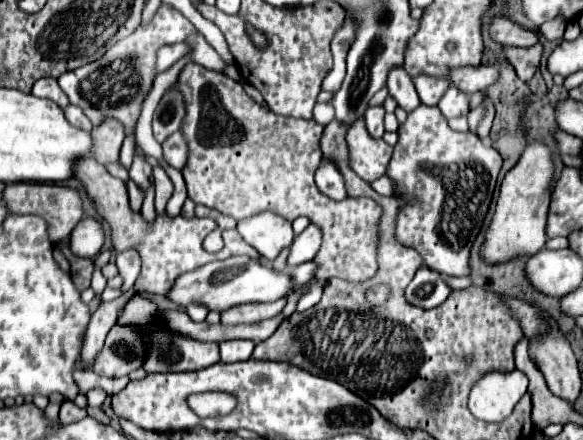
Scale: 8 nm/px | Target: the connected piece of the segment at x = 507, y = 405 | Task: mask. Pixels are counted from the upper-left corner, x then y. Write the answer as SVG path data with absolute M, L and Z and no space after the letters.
M521 370L487 372L475 382L469 394L469 410L485 422L501 422L507 418L521 396L527 392L529 378Z

